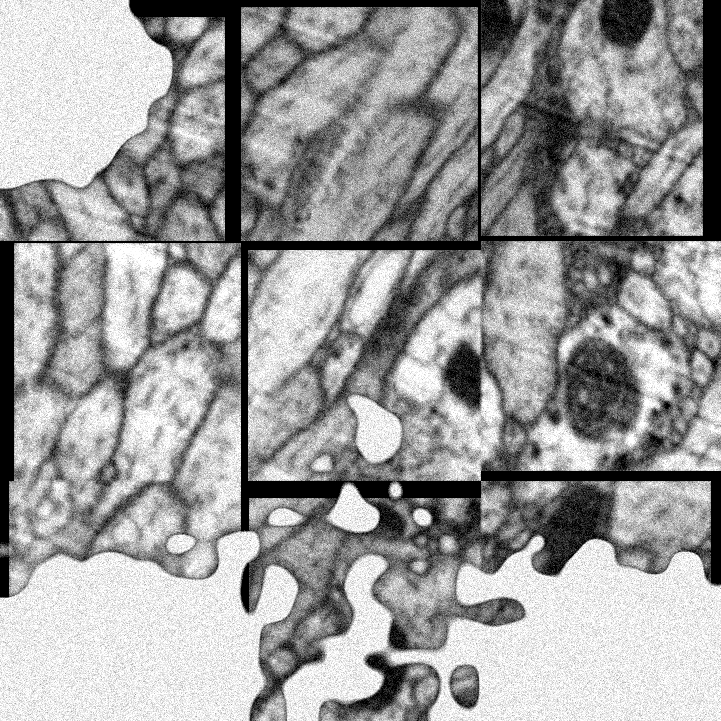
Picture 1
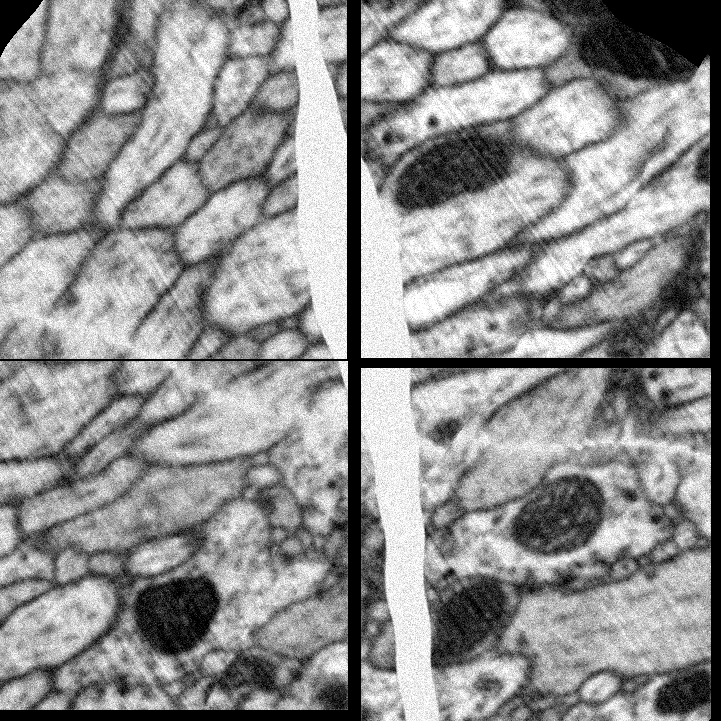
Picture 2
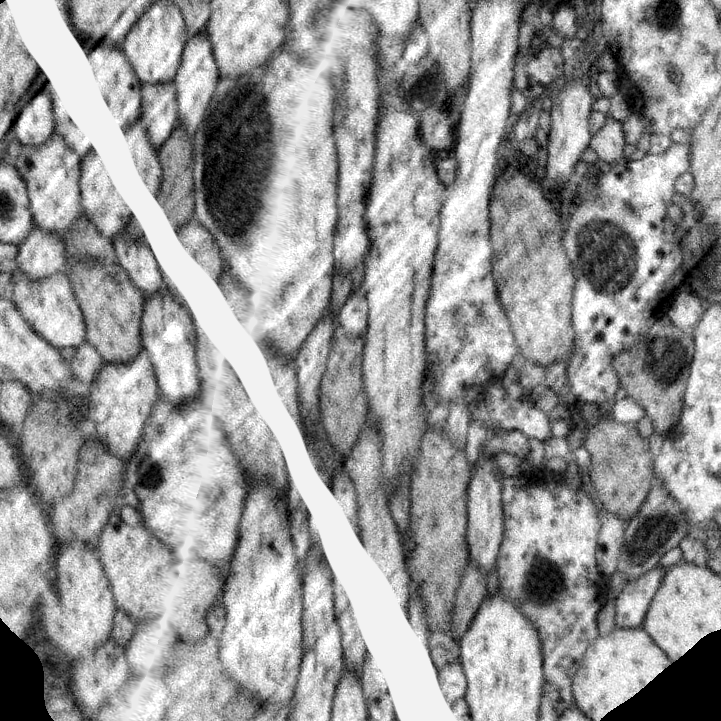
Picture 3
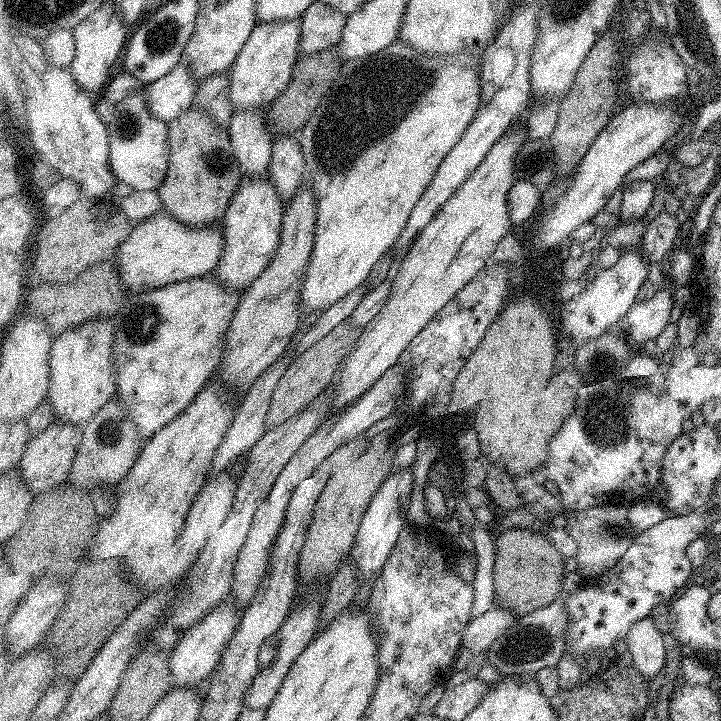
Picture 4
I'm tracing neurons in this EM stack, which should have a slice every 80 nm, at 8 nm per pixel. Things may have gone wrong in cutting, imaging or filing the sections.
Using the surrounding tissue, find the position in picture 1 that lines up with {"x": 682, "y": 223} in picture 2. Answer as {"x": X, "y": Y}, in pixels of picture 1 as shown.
{"x": 545, "y": 70}

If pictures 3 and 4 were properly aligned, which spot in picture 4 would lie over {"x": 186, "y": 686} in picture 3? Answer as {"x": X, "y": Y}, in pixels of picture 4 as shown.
{"x": 31, "y": 535}

